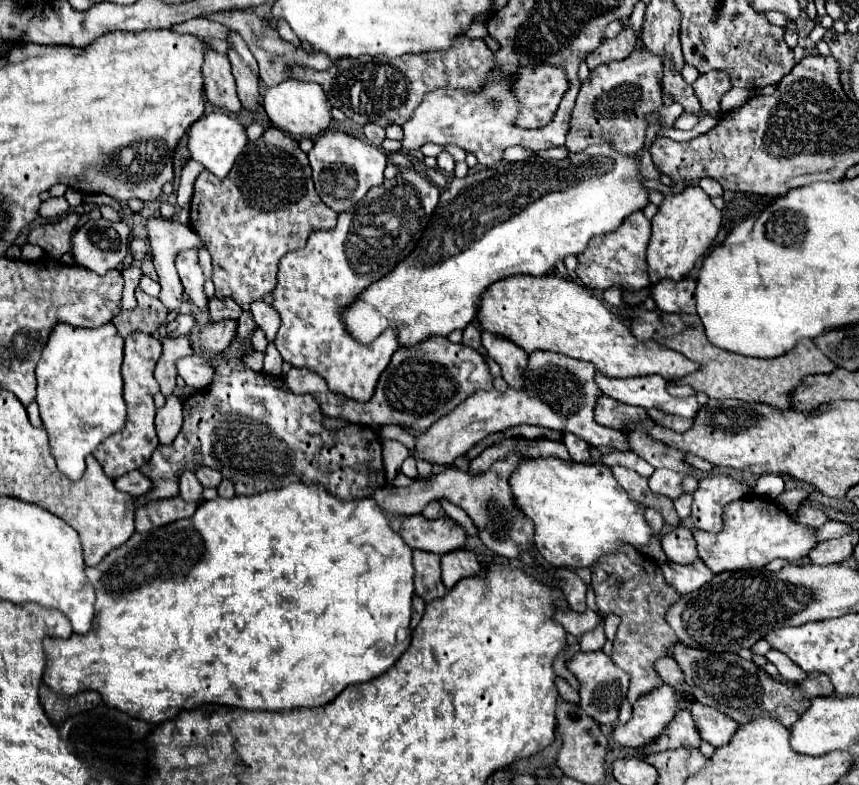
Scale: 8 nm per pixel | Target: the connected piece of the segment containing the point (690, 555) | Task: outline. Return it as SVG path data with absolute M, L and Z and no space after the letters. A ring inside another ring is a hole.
M677 526L675 530L667 532L661 538L661 548L663 548L665 556L677 564L689 564L699 558L693 534L685 526Z

